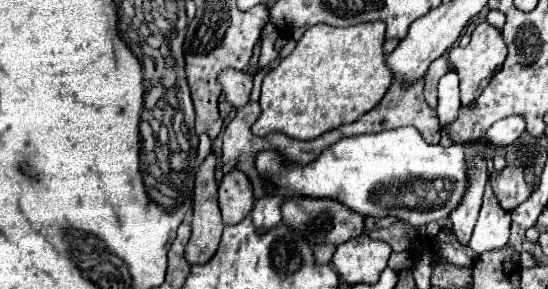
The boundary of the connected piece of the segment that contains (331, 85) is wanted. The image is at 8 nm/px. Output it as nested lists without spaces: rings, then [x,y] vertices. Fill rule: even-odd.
[[[363,22],[335,28],[317,24],[305,32],[295,50],[265,78],[261,88],[261,116],[253,130],[257,136],[279,130],[295,140],[313,140],[325,130],[355,122],[375,108],[393,82],[383,54],[385,22]]]

